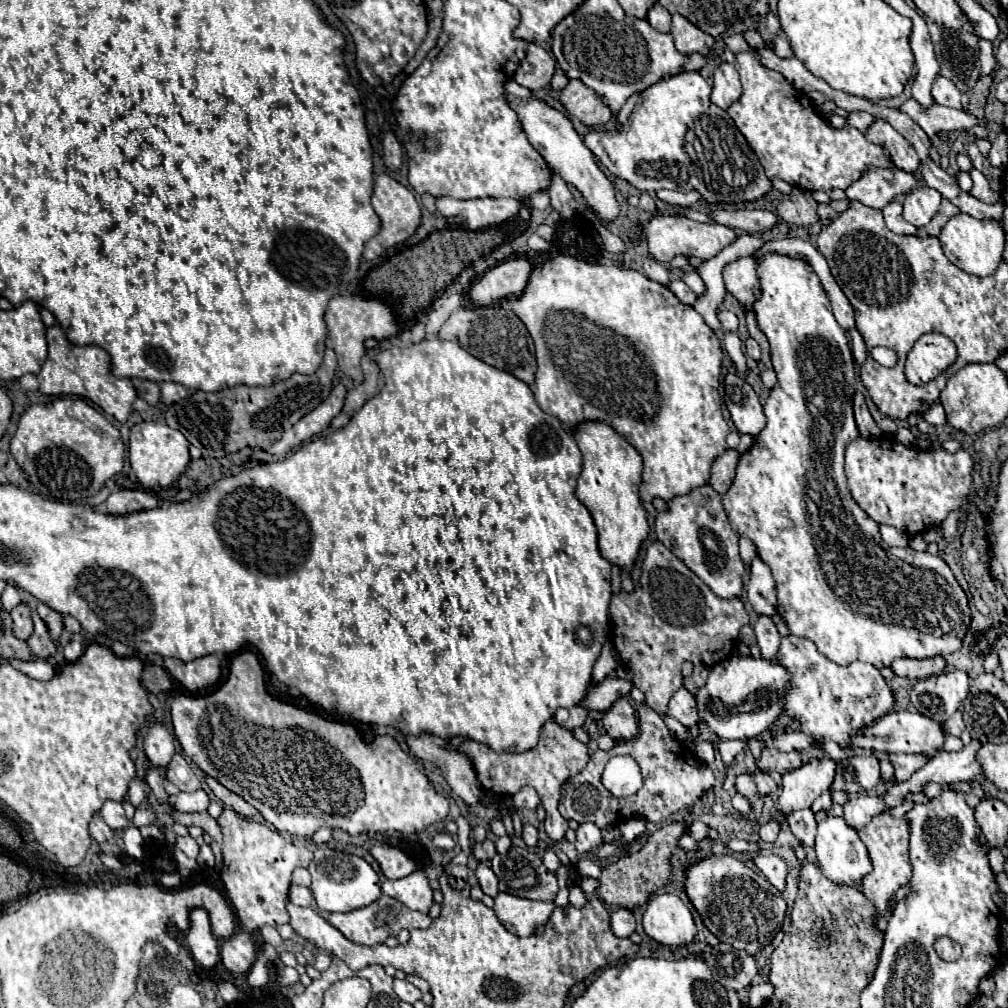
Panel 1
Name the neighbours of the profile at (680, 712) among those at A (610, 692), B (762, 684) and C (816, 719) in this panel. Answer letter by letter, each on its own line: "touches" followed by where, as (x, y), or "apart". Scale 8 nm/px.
A: apart
B: touches (697, 710)
C: apart

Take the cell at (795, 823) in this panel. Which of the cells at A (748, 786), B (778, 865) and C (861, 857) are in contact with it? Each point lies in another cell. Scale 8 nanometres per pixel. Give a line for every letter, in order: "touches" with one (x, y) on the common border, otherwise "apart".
A: apart
B: apart
C: touches (815, 835)

